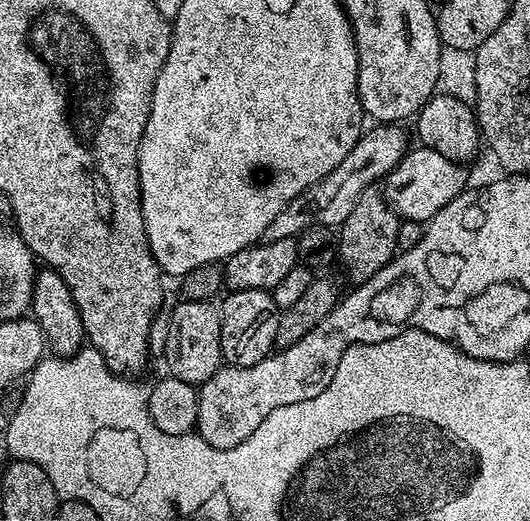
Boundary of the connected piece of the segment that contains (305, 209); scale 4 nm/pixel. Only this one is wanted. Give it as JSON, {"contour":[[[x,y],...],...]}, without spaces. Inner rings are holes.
{"contour":[[[378,123],[373,129],[366,131],[355,142],[351,154],[331,170],[315,186],[307,186],[303,194],[291,198],[283,210],[275,217],[275,222],[267,226],[263,240],[264,242],[279,242],[279,238],[297,238],[301,232],[309,227],[339,226],[351,214],[355,202],[368,188],[374,187],[378,182],[384,181],[385,177],[392,172],[393,167],[404,158],[406,152],[410,151],[411,143],[405,137],[405,132],[400,123],[383,124]]]}

